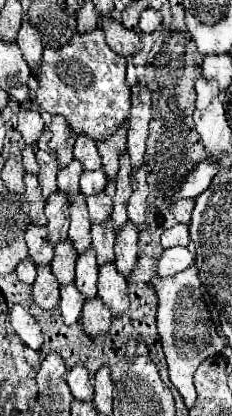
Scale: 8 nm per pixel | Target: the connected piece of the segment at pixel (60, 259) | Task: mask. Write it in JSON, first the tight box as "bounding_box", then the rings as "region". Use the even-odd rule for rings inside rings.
{"bounding_box":[51,239,77,285],"region":[[[63,239],[59,245],[55,245],[55,257],[51,261],[51,269],[53,269],[53,275],[57,277],[59,285],[73,283],[75,261],[77,261],[77,251],[75,251],[75,247],[71,247],[69,239]]]}

